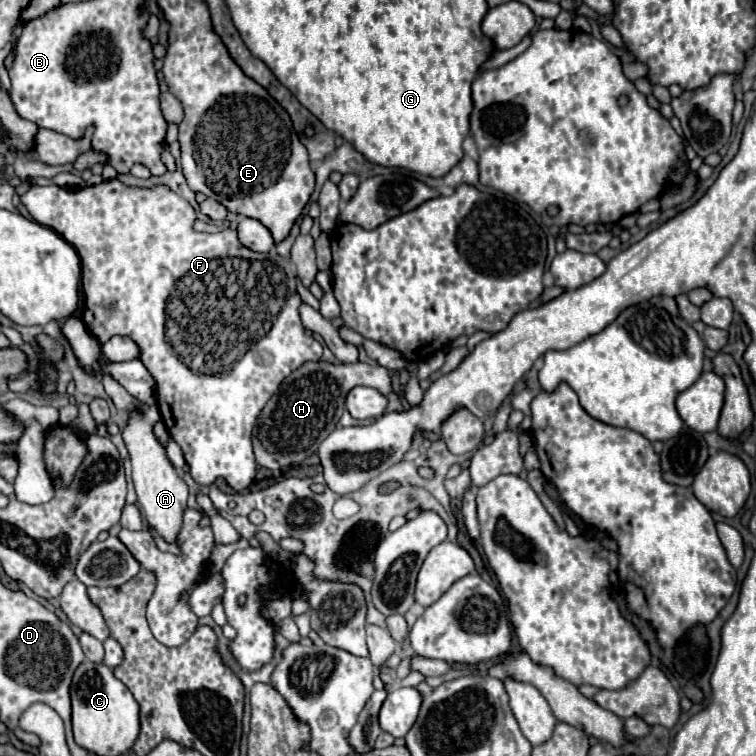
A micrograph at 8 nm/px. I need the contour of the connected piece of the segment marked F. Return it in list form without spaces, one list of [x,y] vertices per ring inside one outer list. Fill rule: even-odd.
[[[117,178],[101,182],[97,186],[85,186],[85,188],[77,188],[77,190],[65,190],[59,186],[33,186],[29,192],[25,192],[21,196],[21,204],[29,210],[29,214],[35,222],[55,230],[57,234],[61,234],[63,240],[67,240],[77,250],[77,254],[81,258],[81,272],[83,272],[81,284],[83,284],[83,294],[85,294],[85,308],[83,308],[81,316],[83,316],[87,330],[99,342],[107,342],[111,334],[123,334],[123,336],[129,336],[139,346],[139,350],[141,350],[139,360],[145,364],[145,368],[149,370],[149,374],[153,376],[153,380],[157,384],[157,406],[159,406],[161,418],[163,418],[171,438],[183,450],[191,478],[199,486],[209,486],[217,478],[223,478],[237,492],[249,488],[251,482],[255,480],[255,472],[257,472],[257,462],[253,456],[252,446],[253,424],[255,424],[259,412],[263,410],[263,404],[269,400],[269,396],[275,392],[275,388],[279,388],[279,384],[295,368],[299,368],[303,362],[319,360],[323,354],[323,346],[319,344],[319,340],[305,336],[305,328],[303,328],[299,312],[297,312],[301,298],[295,288],[295,274],[291,270],[291,262],[283,260],[275,252],[259,254],[259,252],[251,252],[249,248],[243,248],[239,244],[237,232],[233,228],[225,228],[215,234],[195,232],[193,230],[193,222],[195,222],[193,208],[189,206],[187,200],[183,200],[175,192],[167,190],[165,186],[159,186],[155,190],[127,188]]]

